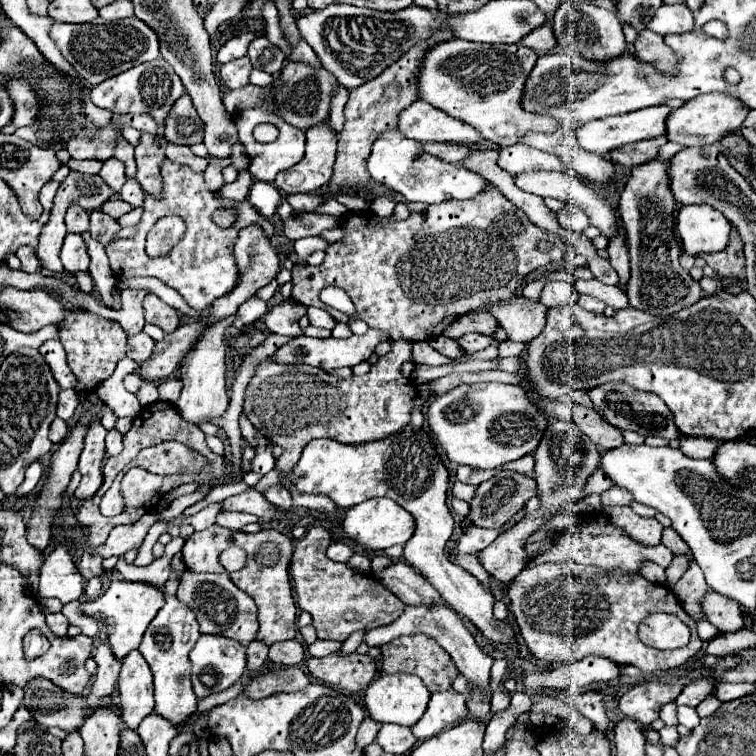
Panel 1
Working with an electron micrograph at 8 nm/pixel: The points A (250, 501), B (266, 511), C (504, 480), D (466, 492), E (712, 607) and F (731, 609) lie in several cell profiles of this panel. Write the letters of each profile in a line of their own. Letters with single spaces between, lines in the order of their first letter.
A B
C
D
E F

